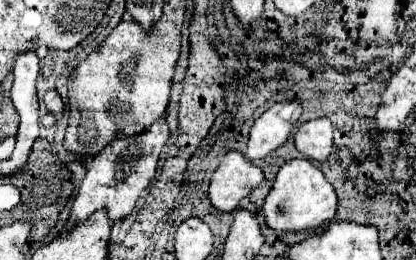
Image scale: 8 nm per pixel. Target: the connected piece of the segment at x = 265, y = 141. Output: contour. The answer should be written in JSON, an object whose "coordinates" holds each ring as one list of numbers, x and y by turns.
{"coordinates":[[281,102,271,106,263,116,259,116,249,132,249,146,247,146,247,158,249,160,261,160,269,152,277,150,285,144,291,128,295,126,299,118,299,106]]}

